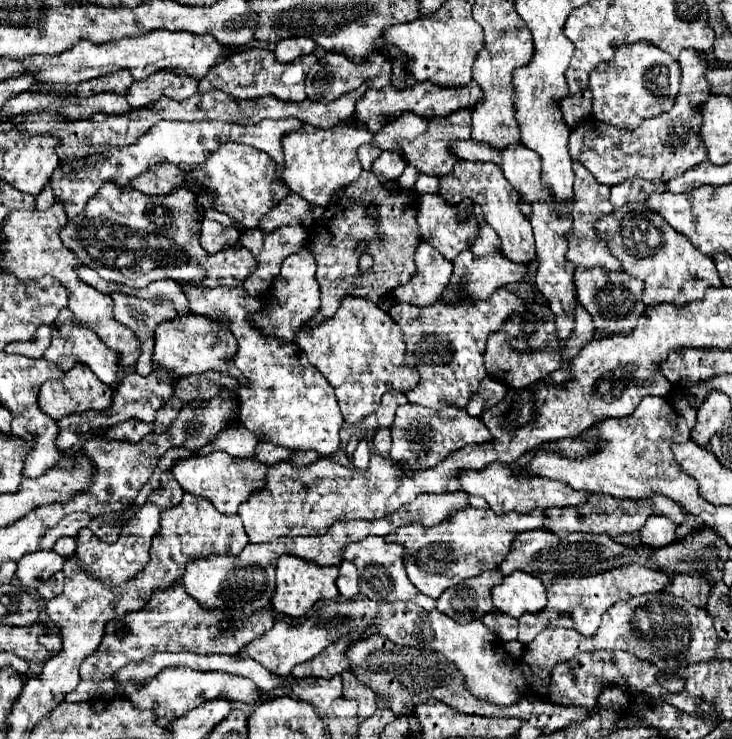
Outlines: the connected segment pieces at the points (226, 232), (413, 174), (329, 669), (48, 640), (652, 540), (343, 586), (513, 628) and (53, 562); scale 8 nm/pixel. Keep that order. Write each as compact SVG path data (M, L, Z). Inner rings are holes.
M210 219L202 221L200 245L204 245L208 253L220 251L226 241L236 241L238 237L240 237L238 227L222 227L218 221L210 221Z
M408 165L406 171L404 171L404 173L400 175L400 179L398 179L398 185L400 185L402 189L412 189L414 183L416 183L416 179L418 179L418 171L412 169L412 165Z
M338 639L336 643L328 645L320 655L316 655L316 659L296 665L292 671L292 677L296 677L296 679L304 679L304 677L332 679L334 675L350 669L348 667L350 659L346 659L346 651L348 651L348 641Z
M54 633L42 635L42 637L40 637L40 643L42 643L48 651L52 651L52 653L58 653L60 647L62 647L62 639L60 639L58 635L54 635Z
M652 515L640 529L640 545L648 549L660 549L674 543L676 525L664 515Z
M342 561L340 563L340 577L338 577L338 589L340 589L340 595L346 597L346 599L354 599L360 589L358 589L358 571L354 567L354 563L348 563L348 561Z
M488 613L482 617L484 625L494 631L502 641L514 641L518 637L518 621L504 613Z
M54 551L28 553L18 561L16 577L22 587L36 589L36 579L40 579L40 581L50 579L54 573L62 571L62 563L64 563L64 559Z

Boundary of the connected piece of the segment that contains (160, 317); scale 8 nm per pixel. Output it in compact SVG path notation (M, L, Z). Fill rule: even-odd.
M114 293L114 319L136 333L142 343L142 351L136 361L136 373L148 375L154 371L154 331L162 321L174 321L178 317L176 307L168 301L146 301L124 293Z

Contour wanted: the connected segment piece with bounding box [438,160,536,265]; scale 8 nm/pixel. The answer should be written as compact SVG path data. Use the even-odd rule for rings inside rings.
M459 160L452 173L440 177L440 189L438 195L450 203L458 205L458 201L470 197L474 203L482 207L486 223L498 233L502 241L502 255L506 255L510 261L530 265L536 259L534 251L534 235L530 221L520 213L519 194L512 189L512 185L504 177L502 169L494 163L472 163L472 161Z

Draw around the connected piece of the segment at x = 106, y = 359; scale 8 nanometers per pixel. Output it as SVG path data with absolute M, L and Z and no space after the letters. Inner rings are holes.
M62 309L56 323L52 323L54 329L54 337L52 337L52 345L46 349L44 359L56 363L62 371L70 371L74 365L82 363L86 367L90 367L106 385L116 385L118 383L118 367L120 367L120 355L116 355L114 351L110 351L102 339L90 331L88 327L76 325L76 321L72 319L72 313L68 309Z

